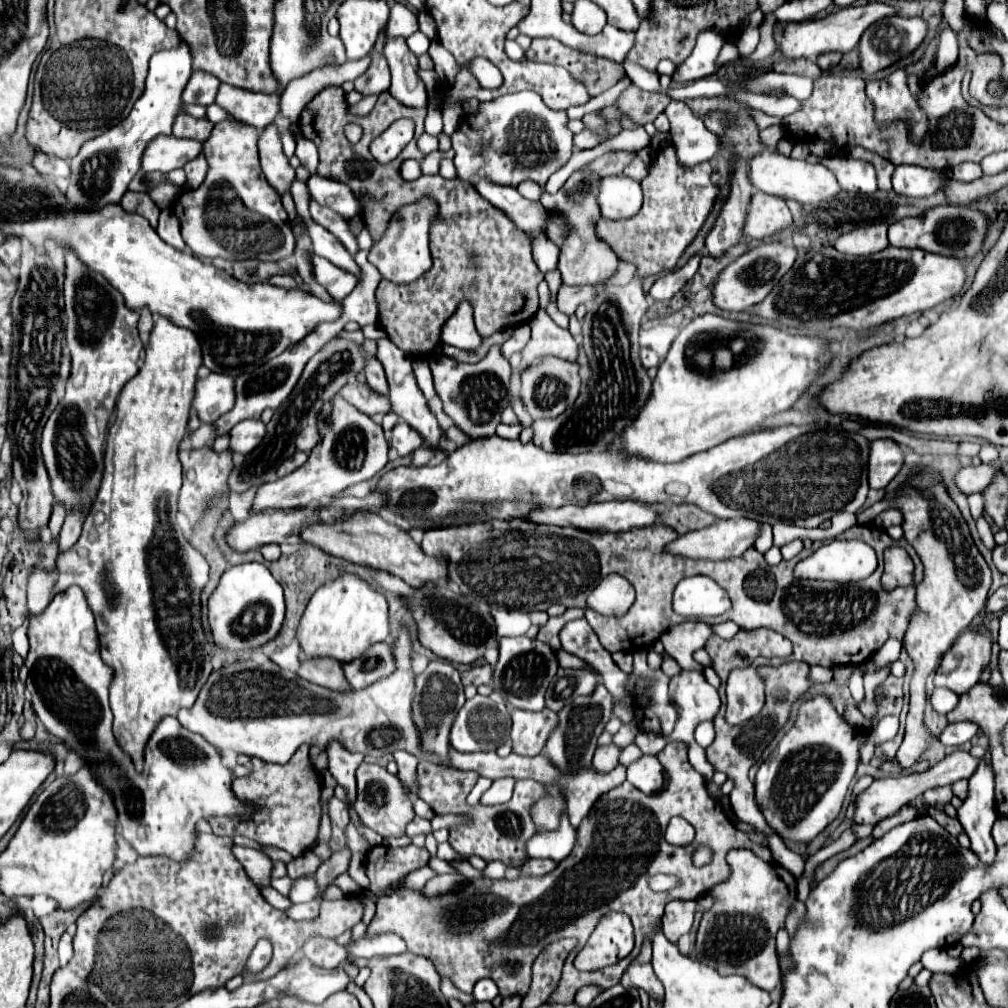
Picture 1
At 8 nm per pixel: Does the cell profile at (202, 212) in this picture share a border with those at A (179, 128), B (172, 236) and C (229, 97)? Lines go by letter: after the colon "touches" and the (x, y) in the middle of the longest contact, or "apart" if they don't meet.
A: touches (210, 133)
B: touches (179, 228)
C: touches (247, 124)

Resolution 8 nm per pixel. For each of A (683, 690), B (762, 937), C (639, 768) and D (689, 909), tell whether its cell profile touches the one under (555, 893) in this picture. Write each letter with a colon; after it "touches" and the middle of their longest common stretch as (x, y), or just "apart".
A: touches (681, 740)
B: touches (729, 866)
C: touches (657, 790)
D: touches (668, 903)

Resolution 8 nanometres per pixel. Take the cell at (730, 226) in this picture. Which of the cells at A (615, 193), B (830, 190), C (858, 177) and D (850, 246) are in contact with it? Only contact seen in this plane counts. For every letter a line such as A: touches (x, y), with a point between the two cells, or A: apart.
A: apart
B: touches (749, 180)
C: apart
D: apart

